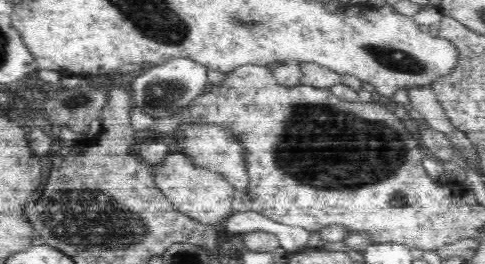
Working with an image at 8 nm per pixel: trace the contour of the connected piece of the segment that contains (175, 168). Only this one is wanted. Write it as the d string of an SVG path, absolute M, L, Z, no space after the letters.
M172 151L163 158L159 170L154 174L154 183L173 207L199 222L209 225L223 224L234 213L231 208L235 190L233 186L225 184L225 180L218 174L198 169L182 152Z

